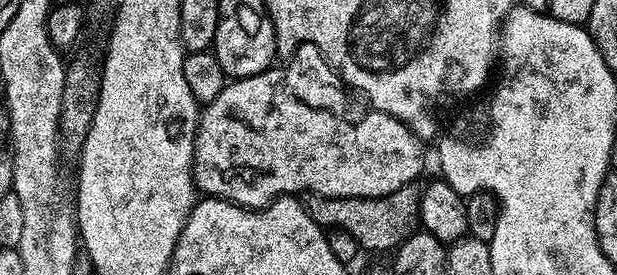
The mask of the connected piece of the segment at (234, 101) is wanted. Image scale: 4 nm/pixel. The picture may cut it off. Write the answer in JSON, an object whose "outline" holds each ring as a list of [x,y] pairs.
{"outline":[[[301,44],[295,53],[283,65],[266,68],[261,74],[240,76],[232,79],[217,94],[213,102],[209,102],[202,109],[199,118],[199,129],[195,135],[195,182],[200,193],[211,198],[230,200],[233,204],[242,204],[252,210],[267,207],[273,200],[281,196],[295,196],[296,194],[314,194],[317,196],[332,196],[333,198],[377,198],[385,194],[393,194],[393,190],[401,190],[407,184],[415,184],[418,176],[423,172],[423,148],[419,138],[403,125],[397,118],[384,112],[368,111],[364,120],[350,120],[331,108],[339,108],[343,104],[344,85],[338,72],[328,64],[327,60],[312,44]]]}

